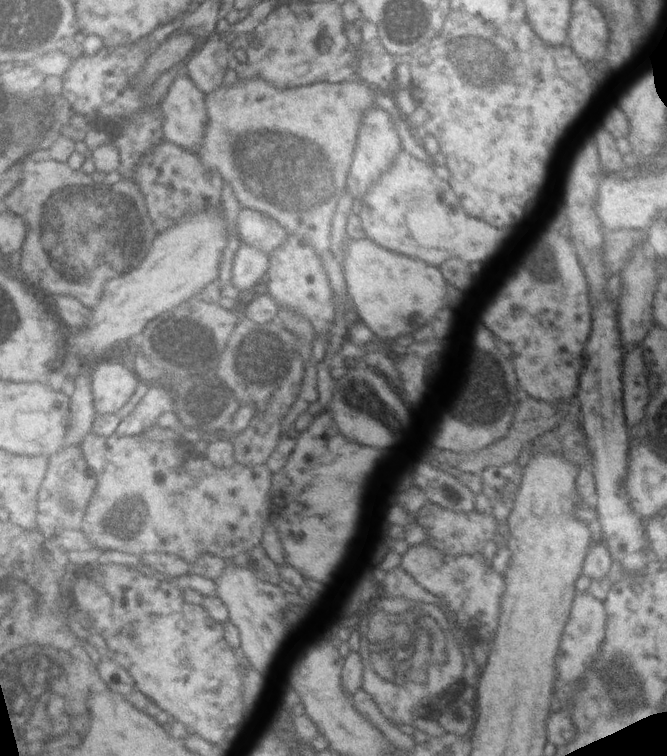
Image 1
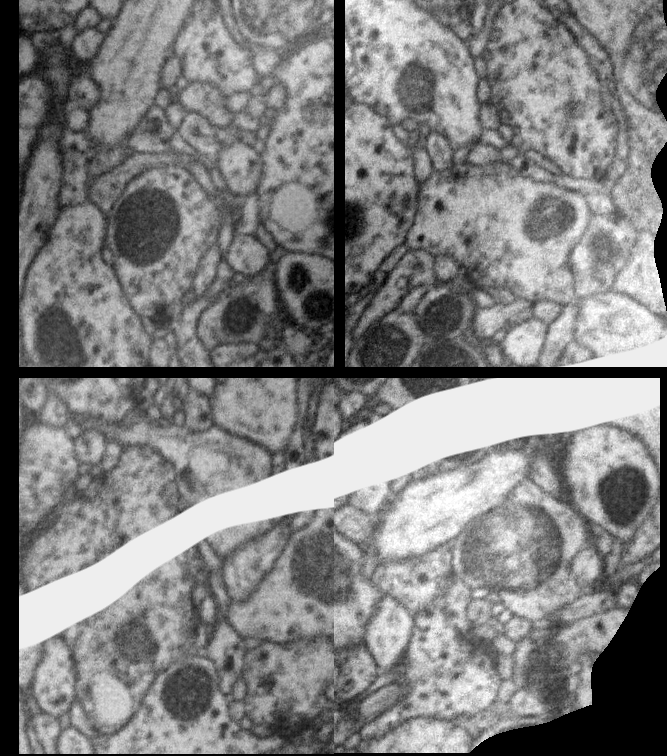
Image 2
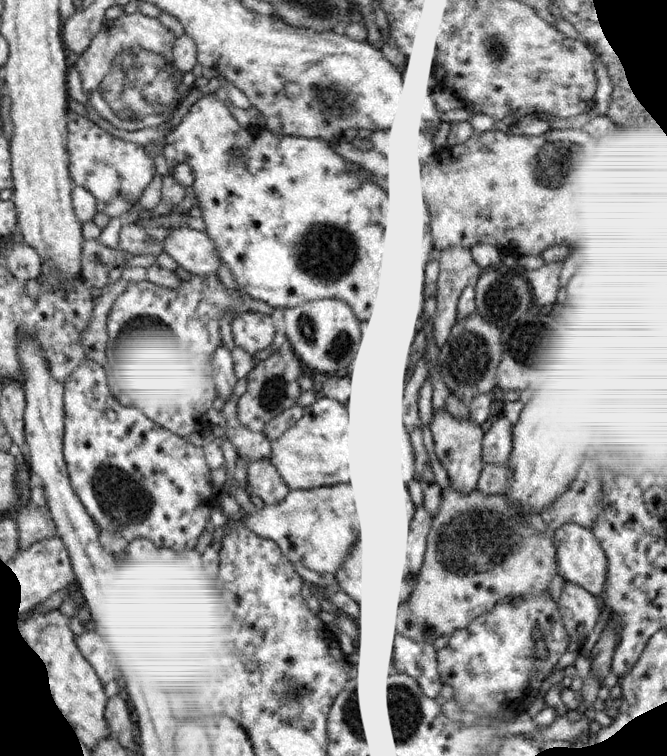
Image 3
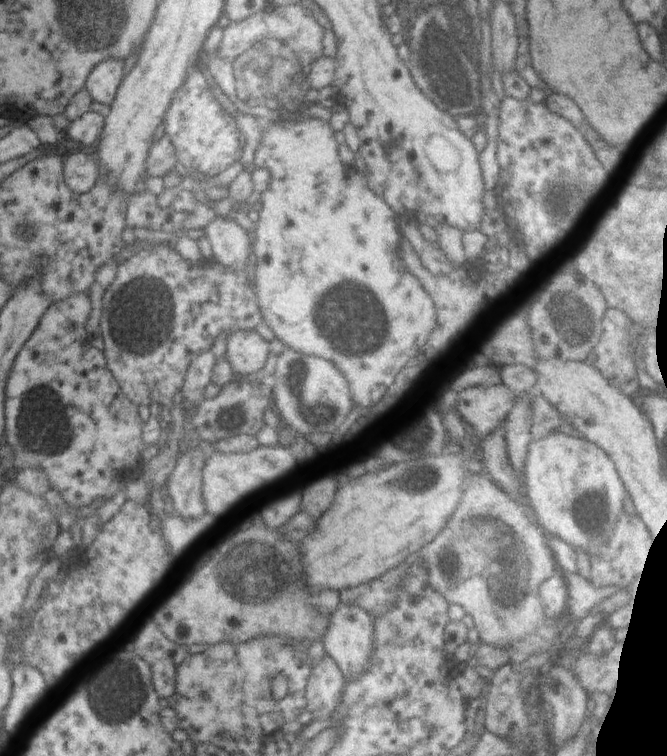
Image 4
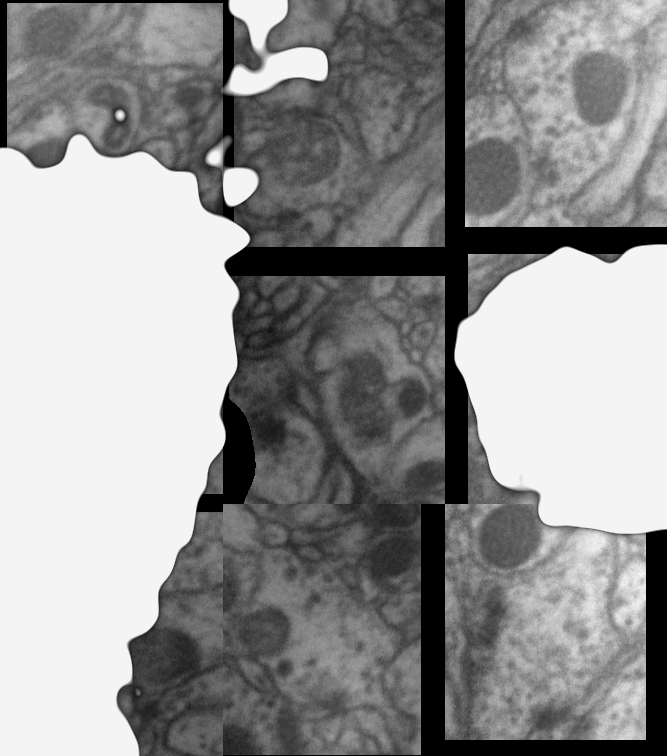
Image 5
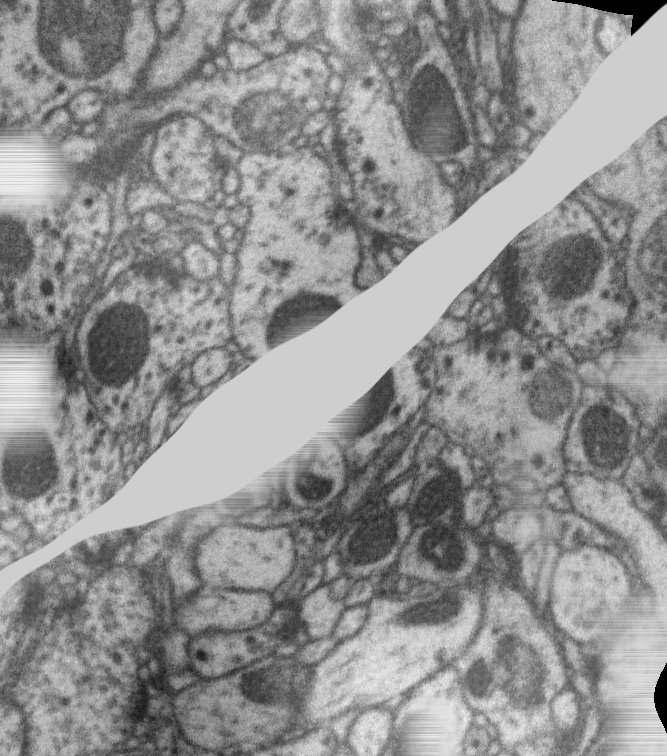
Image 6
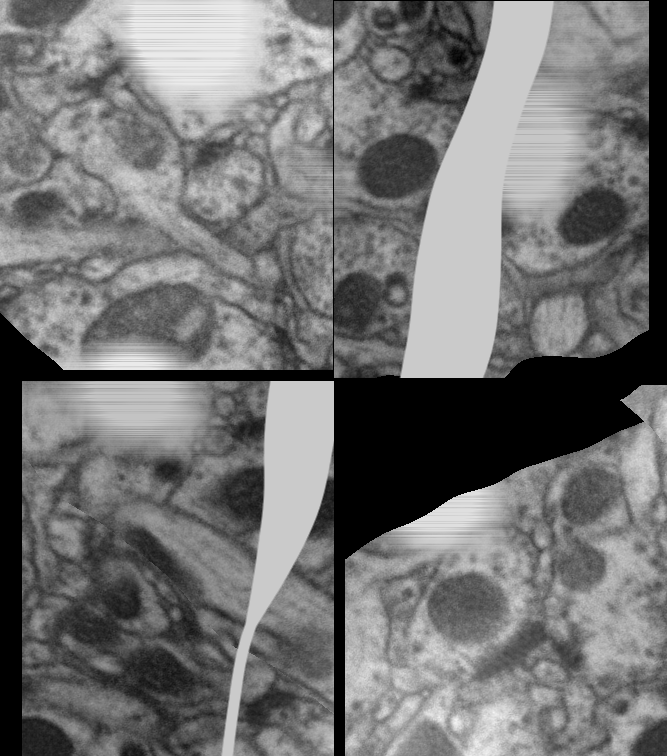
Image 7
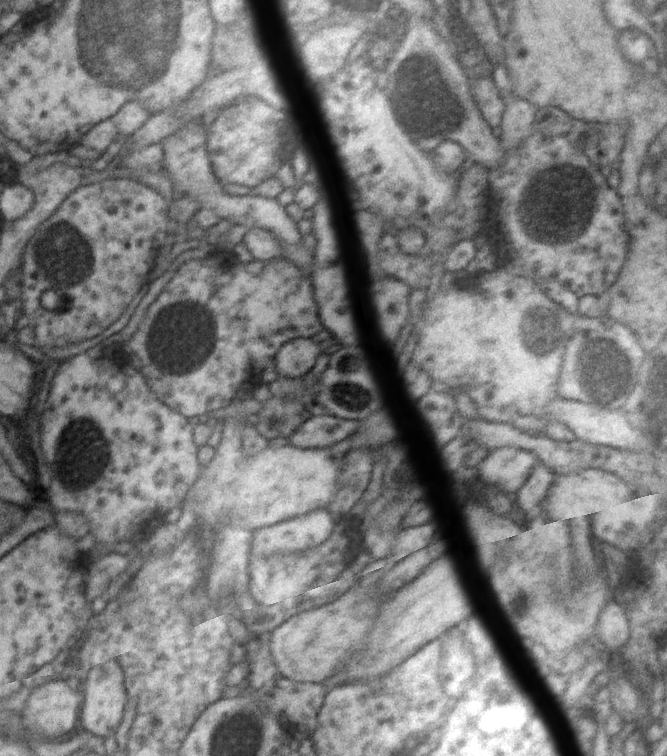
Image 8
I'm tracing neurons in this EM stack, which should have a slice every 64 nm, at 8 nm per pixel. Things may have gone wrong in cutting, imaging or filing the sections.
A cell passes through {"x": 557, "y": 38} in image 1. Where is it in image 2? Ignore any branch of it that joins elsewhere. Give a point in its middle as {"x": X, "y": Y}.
{"x": 54, "y": 684}

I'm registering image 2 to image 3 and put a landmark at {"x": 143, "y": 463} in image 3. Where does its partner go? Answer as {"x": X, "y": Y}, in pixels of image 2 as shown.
{"x": 91, "y": 325}

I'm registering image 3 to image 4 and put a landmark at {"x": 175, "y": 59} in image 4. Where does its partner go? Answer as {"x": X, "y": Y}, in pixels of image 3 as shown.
{"x": 46, "y": 118}

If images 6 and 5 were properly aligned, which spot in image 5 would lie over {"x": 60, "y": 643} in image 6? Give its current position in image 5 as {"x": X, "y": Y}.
{"x": 564, "y": 685}

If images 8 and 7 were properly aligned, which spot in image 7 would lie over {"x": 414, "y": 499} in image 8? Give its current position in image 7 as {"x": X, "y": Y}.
{"x": 205, "y": 669}

